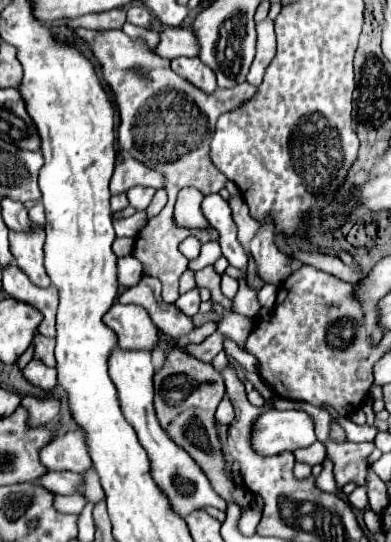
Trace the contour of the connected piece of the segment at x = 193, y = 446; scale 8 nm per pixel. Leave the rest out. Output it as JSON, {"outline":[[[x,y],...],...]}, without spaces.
{"outline":[[[168,350],[162,370],[154,376],[154,390],[156,390],[154,394],[156,418],[164,428],[164,432],[198,462],[202,472],[208,476],[212,488],[226,502],[234,500],[240,506],[248,506],[252,502],[252,496],[240,494],[234,488],[232,478],[226,474],[226,458],[224,458],[224,450],[218,438],[218,428],[214,418],[216,406],[224,396],[224,380],[214,370],[214,366],[200,362],[196,358],[190,358],[184,350]]]}

